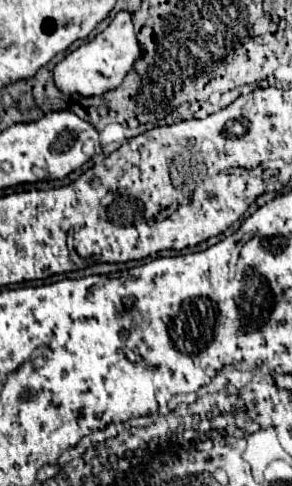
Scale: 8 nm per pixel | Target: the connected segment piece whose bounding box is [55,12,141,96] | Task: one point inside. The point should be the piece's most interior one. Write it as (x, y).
(99, 65)

